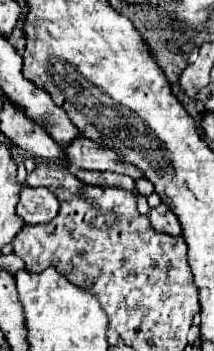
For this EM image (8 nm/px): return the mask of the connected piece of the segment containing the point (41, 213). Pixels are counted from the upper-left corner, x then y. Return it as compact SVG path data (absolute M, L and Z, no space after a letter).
M21 188L21 200L17 204L17 214L25 224L45 224L51 222L59 212L59 200L47 188Z

